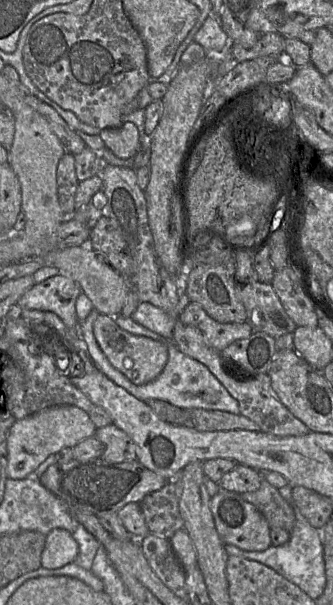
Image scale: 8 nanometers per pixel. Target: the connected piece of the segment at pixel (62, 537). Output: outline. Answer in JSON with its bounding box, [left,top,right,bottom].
[41,529,78,569]

